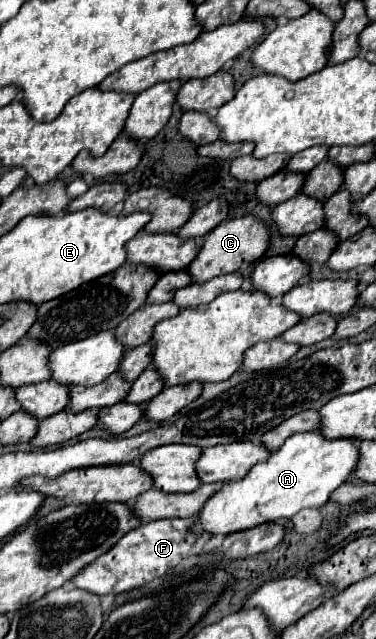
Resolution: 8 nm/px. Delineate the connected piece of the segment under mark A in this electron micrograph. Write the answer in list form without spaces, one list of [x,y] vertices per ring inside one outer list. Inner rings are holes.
[[[319,429],[297,433],[273,451],[269,461],[257,463],[243,479],[237,479],[217,491],[201,509],[193,531],[207,531],[213,535],[229,535],[265,521],[291,519],[303,509],[321,509],[327,505],[331,493],[353,477],[359,461],[359,439],[339,437],[329,439]]]

